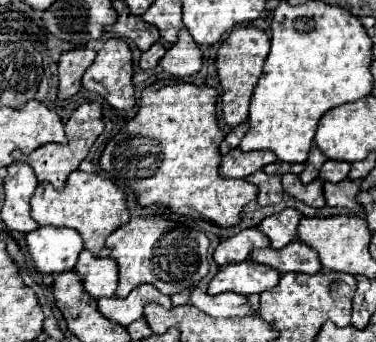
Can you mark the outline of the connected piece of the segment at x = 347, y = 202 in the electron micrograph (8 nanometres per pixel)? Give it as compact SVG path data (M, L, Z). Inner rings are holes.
M343 180L339 184L325 182L325 200L327 206L339 206L339 208L357 208L359 204L355 202L355 194L359 192L359 182L355 180Z

